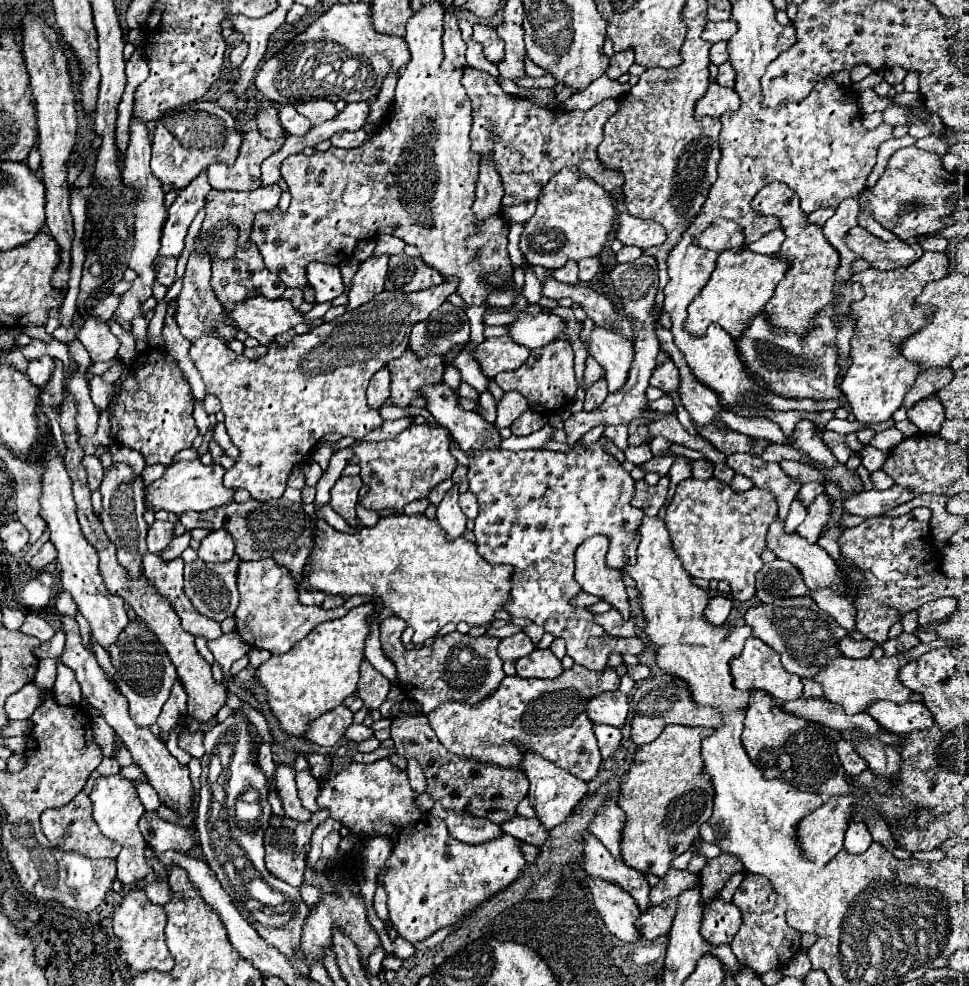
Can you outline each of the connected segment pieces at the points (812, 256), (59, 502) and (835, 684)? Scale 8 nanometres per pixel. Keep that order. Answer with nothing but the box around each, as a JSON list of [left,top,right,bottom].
[[751,182,839,334],[41,448,129,650],[815,640,952,714]]

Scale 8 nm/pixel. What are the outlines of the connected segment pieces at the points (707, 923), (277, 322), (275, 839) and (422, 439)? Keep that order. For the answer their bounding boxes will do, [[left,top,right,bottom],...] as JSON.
[[701,900,741,946],[227,296,307,344],[263,808,329,886],[353,424,457,512]]

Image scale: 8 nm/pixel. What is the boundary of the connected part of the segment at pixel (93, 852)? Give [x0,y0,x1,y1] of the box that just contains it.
[41,792,119,858]

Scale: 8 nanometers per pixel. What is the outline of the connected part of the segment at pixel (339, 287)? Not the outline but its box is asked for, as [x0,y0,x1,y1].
[307,262,343,302]

